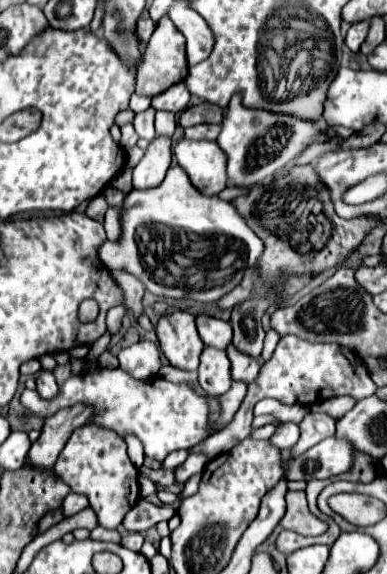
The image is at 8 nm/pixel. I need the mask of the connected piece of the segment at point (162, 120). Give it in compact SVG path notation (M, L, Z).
M158 111L156 113L156 131L164 131L164 135L172 137L176 129L176 115L170 111Z

